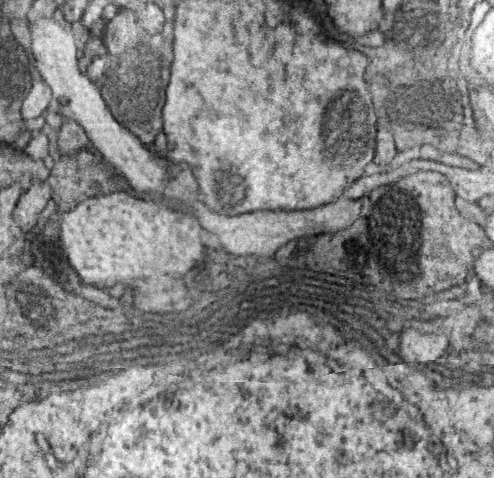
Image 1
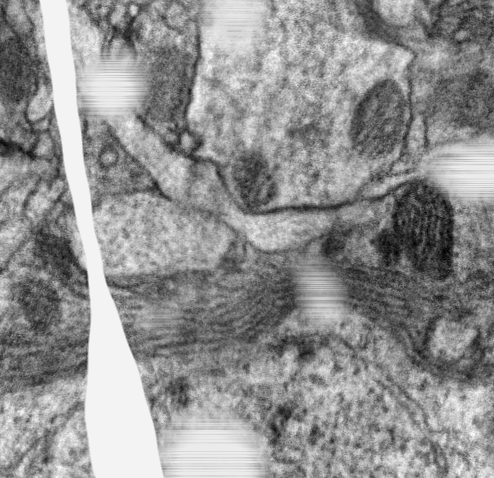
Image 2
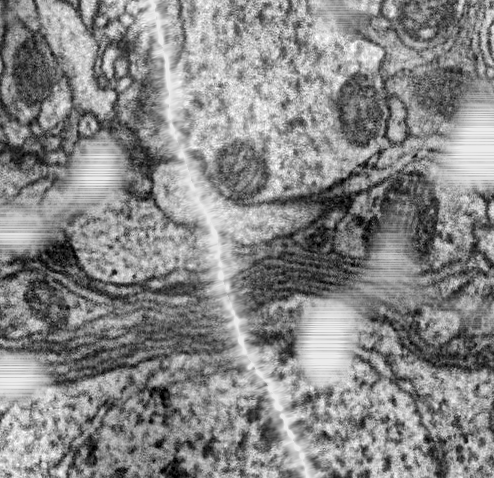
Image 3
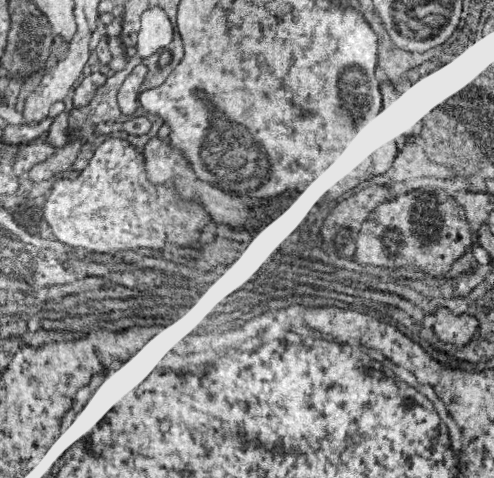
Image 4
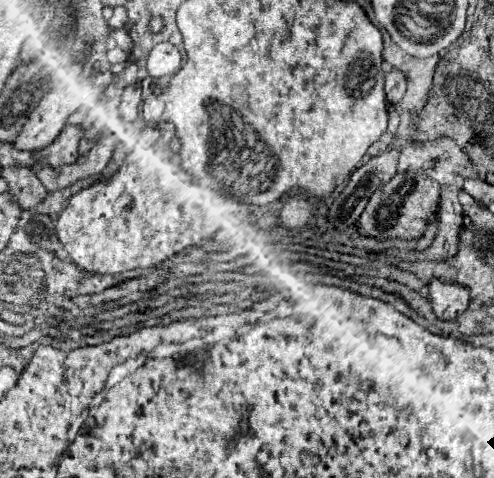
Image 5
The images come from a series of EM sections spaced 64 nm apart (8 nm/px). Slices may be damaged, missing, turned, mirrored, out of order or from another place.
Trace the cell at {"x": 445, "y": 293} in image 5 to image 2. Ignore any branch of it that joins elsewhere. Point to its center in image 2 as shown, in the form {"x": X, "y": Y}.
{"x": 450, "y": 340}

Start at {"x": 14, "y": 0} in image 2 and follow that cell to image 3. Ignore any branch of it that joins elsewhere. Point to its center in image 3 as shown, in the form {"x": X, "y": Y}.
{"x": 26, "y": 9}

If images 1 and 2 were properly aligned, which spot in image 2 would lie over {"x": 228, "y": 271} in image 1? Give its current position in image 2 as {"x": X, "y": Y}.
{"x": 258, "y": 268}

